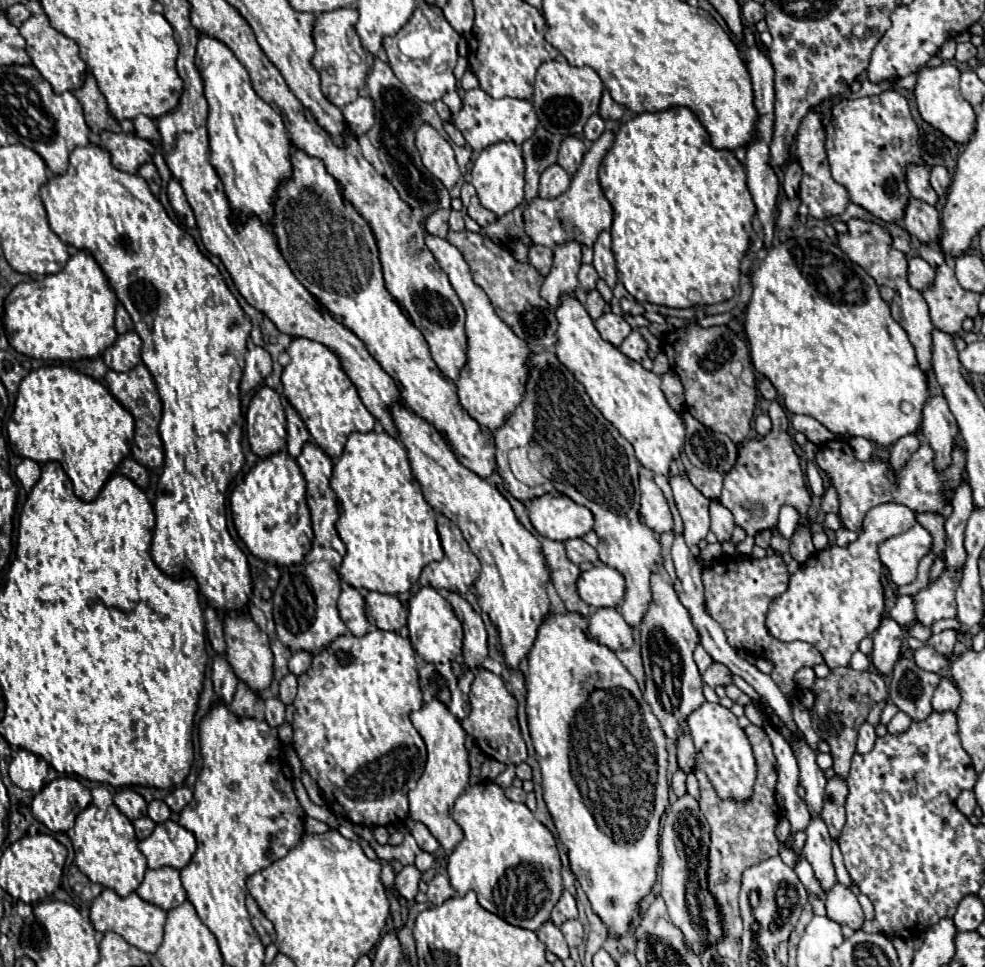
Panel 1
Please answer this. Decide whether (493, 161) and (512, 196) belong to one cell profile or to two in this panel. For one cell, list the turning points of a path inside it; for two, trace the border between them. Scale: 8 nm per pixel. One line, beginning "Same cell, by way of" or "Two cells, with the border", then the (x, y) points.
Same cell, by way of (502, 166), (506, 181)

